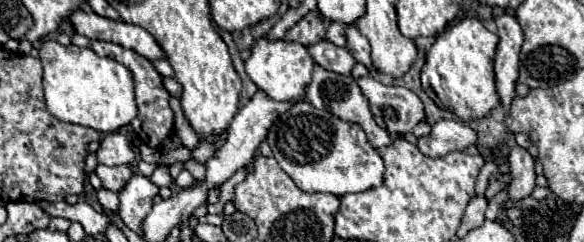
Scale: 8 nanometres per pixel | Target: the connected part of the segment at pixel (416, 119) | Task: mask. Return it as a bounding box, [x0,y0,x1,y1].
[358,77,426,133]

